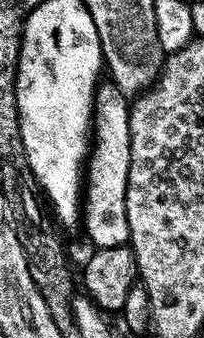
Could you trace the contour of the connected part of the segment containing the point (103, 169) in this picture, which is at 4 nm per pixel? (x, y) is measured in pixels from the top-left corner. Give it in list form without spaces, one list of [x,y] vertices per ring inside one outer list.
[[[106,80],[97,87],[92,115],[92,149],[84,167],[84,205],[81,225],[97,249],[125,246],[130,240],[126,189],[130,167],[130,106],[127,95],[119,92],[113,81]]]

